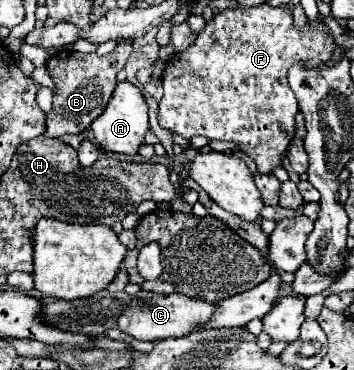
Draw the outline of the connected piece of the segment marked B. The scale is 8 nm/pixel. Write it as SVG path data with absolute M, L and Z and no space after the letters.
M121 41L115 51L107 55L85 55L77 51L59 51L48 60L46 68L49 71L57 91L53 95L53 113L47 115L47 137L59 137L63 133L81 133L85 131L91 121L103 113L107 107L107 101L111 99L111 93L117 85L117 73L125 67L127 59L131 55L131 43Z

